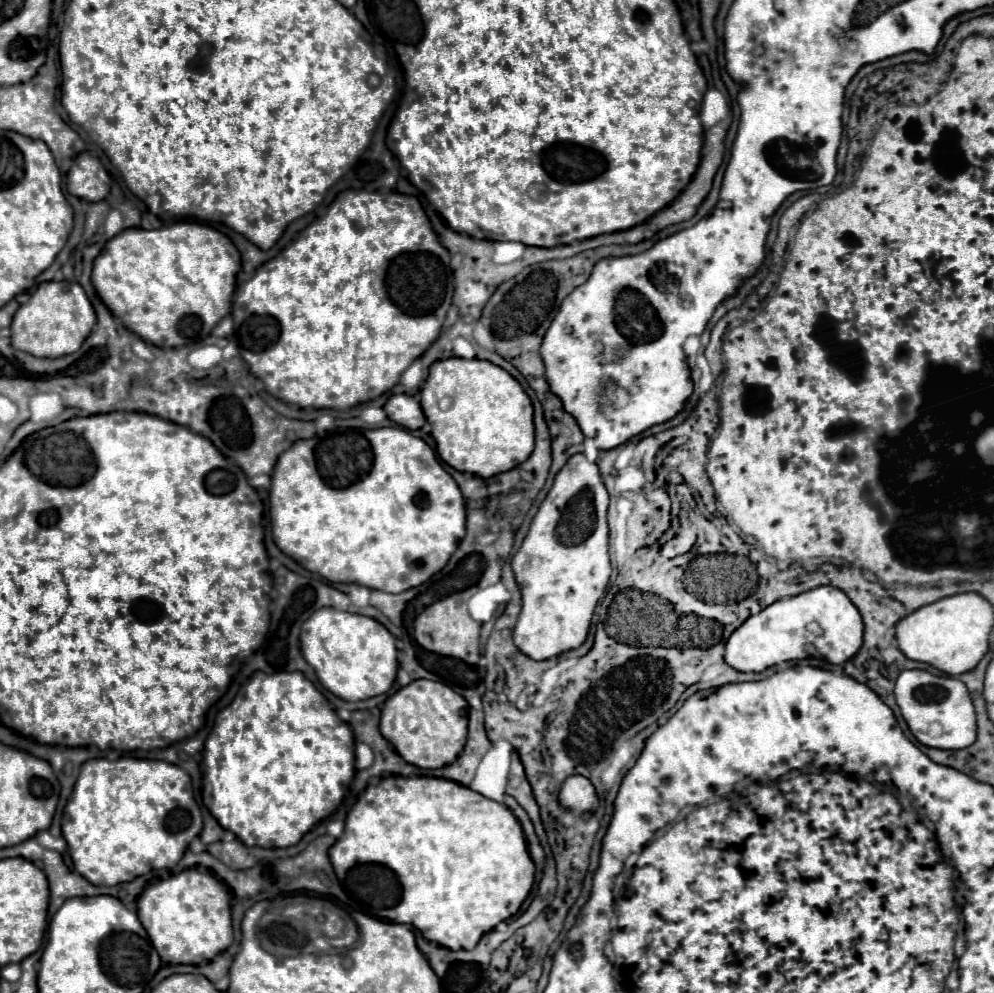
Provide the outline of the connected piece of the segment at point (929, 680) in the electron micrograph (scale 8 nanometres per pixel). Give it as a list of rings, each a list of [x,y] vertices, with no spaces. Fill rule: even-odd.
[[[904,670],[896,680],[894,694],[902,716],[918,742],[942,750],[960,750],[974,744],[976,712],[962,680],[954,676],[934,676],[926,670]]]

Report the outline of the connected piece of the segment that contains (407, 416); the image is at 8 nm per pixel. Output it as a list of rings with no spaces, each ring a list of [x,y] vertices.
[[[408,394],[390,396],[388,402],[384,404],[384,412],[392,422],[396,422],[408,430],[422,428],[426,422],[418,400],[414,396],[408,396]]]

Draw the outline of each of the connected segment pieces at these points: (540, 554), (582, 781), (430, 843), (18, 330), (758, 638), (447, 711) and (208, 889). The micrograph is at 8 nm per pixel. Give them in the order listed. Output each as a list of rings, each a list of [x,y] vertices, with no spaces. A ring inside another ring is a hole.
[[[574,454],[562,472],[554,478],[554,484],[540,504],[530,530],[524,538],[524,544],[512,558],[512,570],[516,576],[516,582],[521,592],[521,612],[514,628],[514,644],[532,660],[548,660],[558,656],[560,652],[578,648],[588,634],[590,620],[594,614],[594,608],[600,600],[600,596],[606,590],[610,578],[609,558],[609,528],[606,524],[606,508],[609,506],[609,494],[602,484],[598,466],[594,462],[588,462],[586,456]],[[586,496],[586,522],[562,522],[562,512],[572,504],[576,498]]]
[[[570,776],[560,790],[560,804],[576,812],[590,812],[596,808],[598,798],[588,778]]]
[[[386,776],[378,784],[370,784],[346,816],[342,842],[338,838],[328,854],[330,854],[330,862],[332,862],[332,868],[338,876],[338,880],[342,884],[346,884],[346,888],[358,898],[358,902],[362,902],[360,906],[362,906],[364,914],[380,918],[380,920],[386,918],[386,920],[392,920],[392,922],[410,924],[410,926],[418,928],[426,940],[436,942],[436,944],[440,944],[444,948],[450,948],[450,950],[460,950],[460,948],[472,950],[478,944],[478,940],[482,938],[482,934],[490,932],[496,924],[508,920],[510,916],[514,916],[520,910],[522,902],[526,900],[526,896],[528,896],[528,892],[534,884],[534,862],[528,856],[522,826],[516,820],[516,816],[504,804],[488,800],[482,794],[478,794],[478,792],[466,788],[466,786],[460,786],[460,784],[454,784],[452,780],[442,780],[442,778]],[[396,880],[398,880],[402,892],[396,892]]]
[[[42,282],[32,298],[18,308],[10,326],[12,346],[38,358],[58,358],[76,352],[92,326],[96,324],[96,312],[86,298],[86,292],[76,282]]]
[[[818,586],[790,598],[780,598],[762,612],[750,616],[726,640],[724,662],[740,672],[762,672],[768,666],[808,656],[828,658],[834,664],[842,664],[862,646],[862,630],[864,624],[860,612],[842,590]]]
[[[414,680],[408,686],[392,694],[384,708],[380,720],[380,732],[390,740],[396,752],[418,768],[442,768],[462,752],[466,744],[468,726],[468,704],[450,686],[434,680]]]
[[[189,868],[158,879],[138,897],[137,914],[163,964],[200,964],[232,944],[231,894],[208,871]]]

